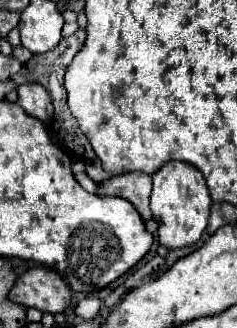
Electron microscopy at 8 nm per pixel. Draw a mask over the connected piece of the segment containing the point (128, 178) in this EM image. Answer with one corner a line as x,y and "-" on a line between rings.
125,173
115,175
99,183
99,197
123,197
139,211
139,215
149,221
151,209
149,209
149,195
151,195
151,177
145,173

